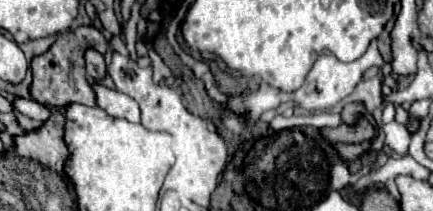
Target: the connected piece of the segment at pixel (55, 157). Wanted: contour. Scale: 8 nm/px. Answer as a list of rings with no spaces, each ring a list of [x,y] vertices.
[[[52,112],[50,120],[44,122],[40,130],[32,130],[24,136],[16,138],[16,154],[22,158],[36,160],[50,170],[62,172],[64,160],[68,156],[64,144],[64,124],[66,118],[62,112]]]

